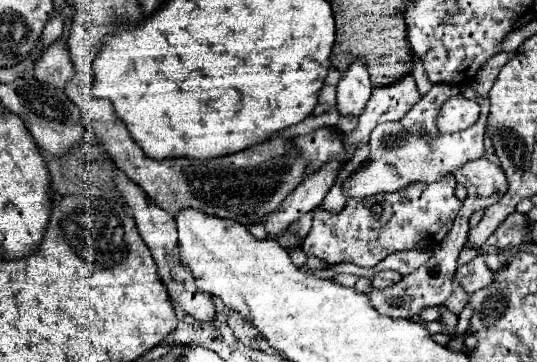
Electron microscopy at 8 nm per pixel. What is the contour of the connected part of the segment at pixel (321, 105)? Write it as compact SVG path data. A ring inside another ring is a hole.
M326 84L326 86L320 90L320 98L318 98L318 106L314 108L314 114L320 116L320 114L324 114L324 112L328 112L328 110L332 110L332 108L336 108L336 88Z

